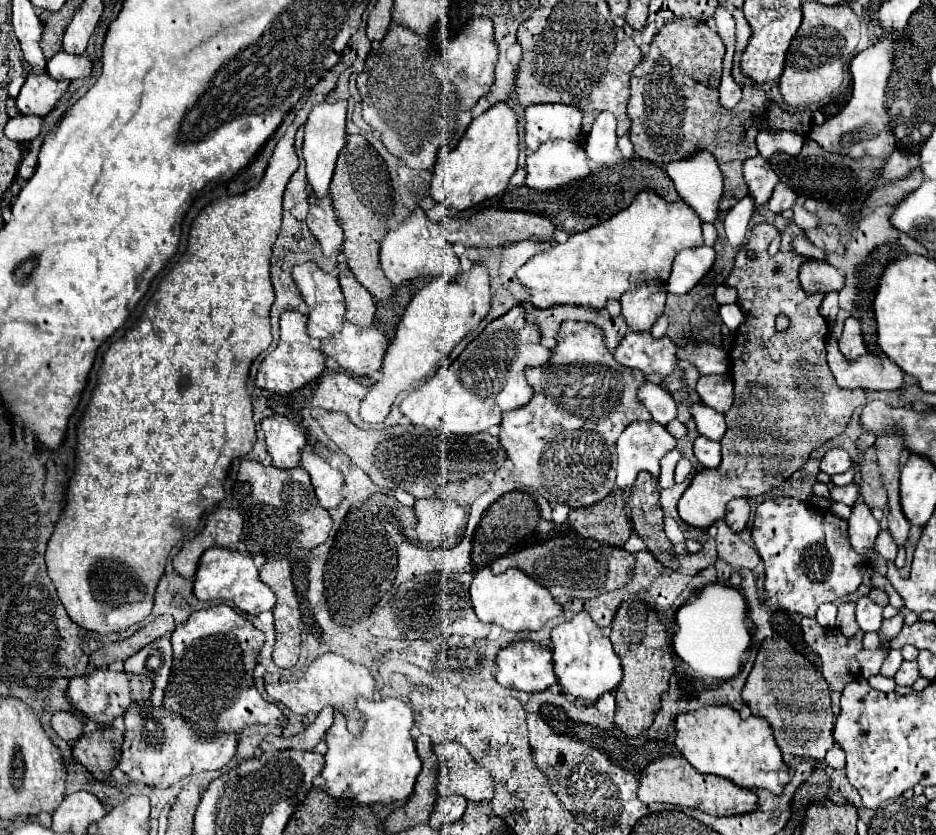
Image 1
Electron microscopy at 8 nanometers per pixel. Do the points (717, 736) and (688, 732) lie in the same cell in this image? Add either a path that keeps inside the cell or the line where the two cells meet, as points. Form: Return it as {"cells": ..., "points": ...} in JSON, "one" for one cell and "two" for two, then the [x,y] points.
{"cells":"one","points":[[702,729]]}

